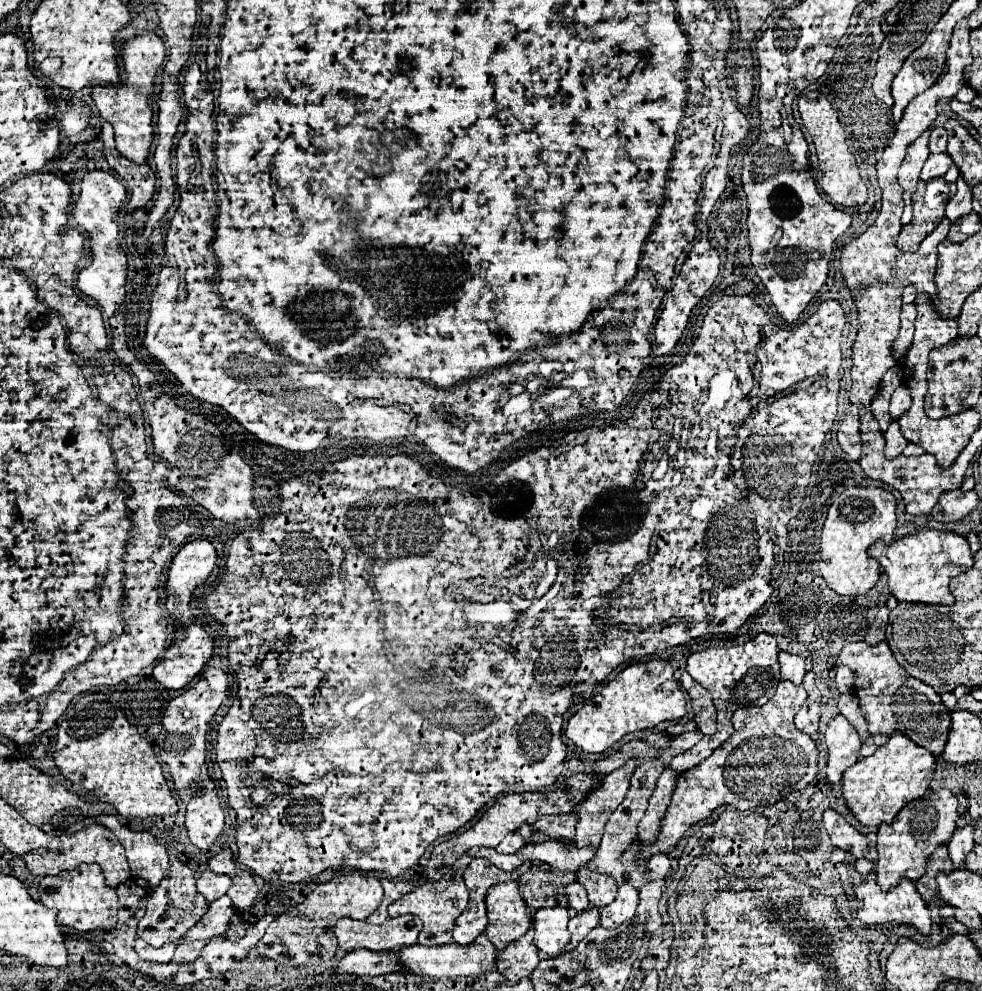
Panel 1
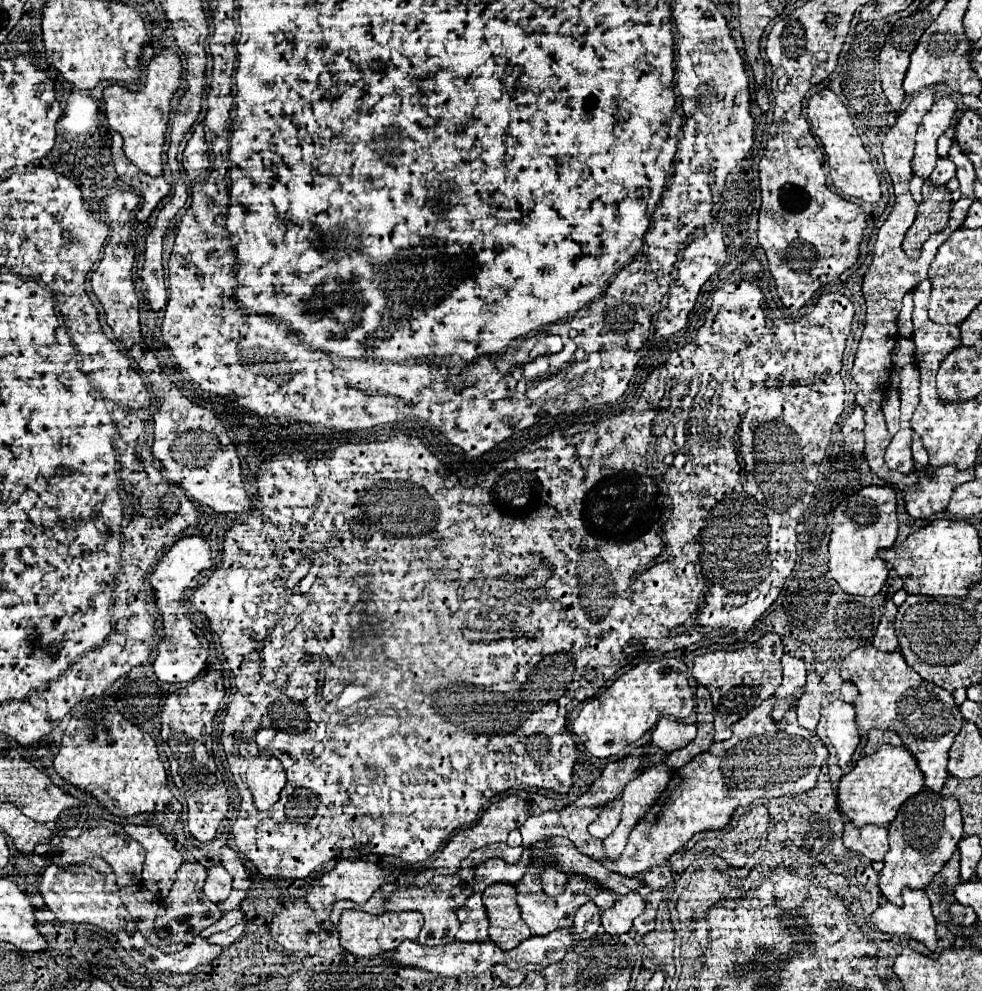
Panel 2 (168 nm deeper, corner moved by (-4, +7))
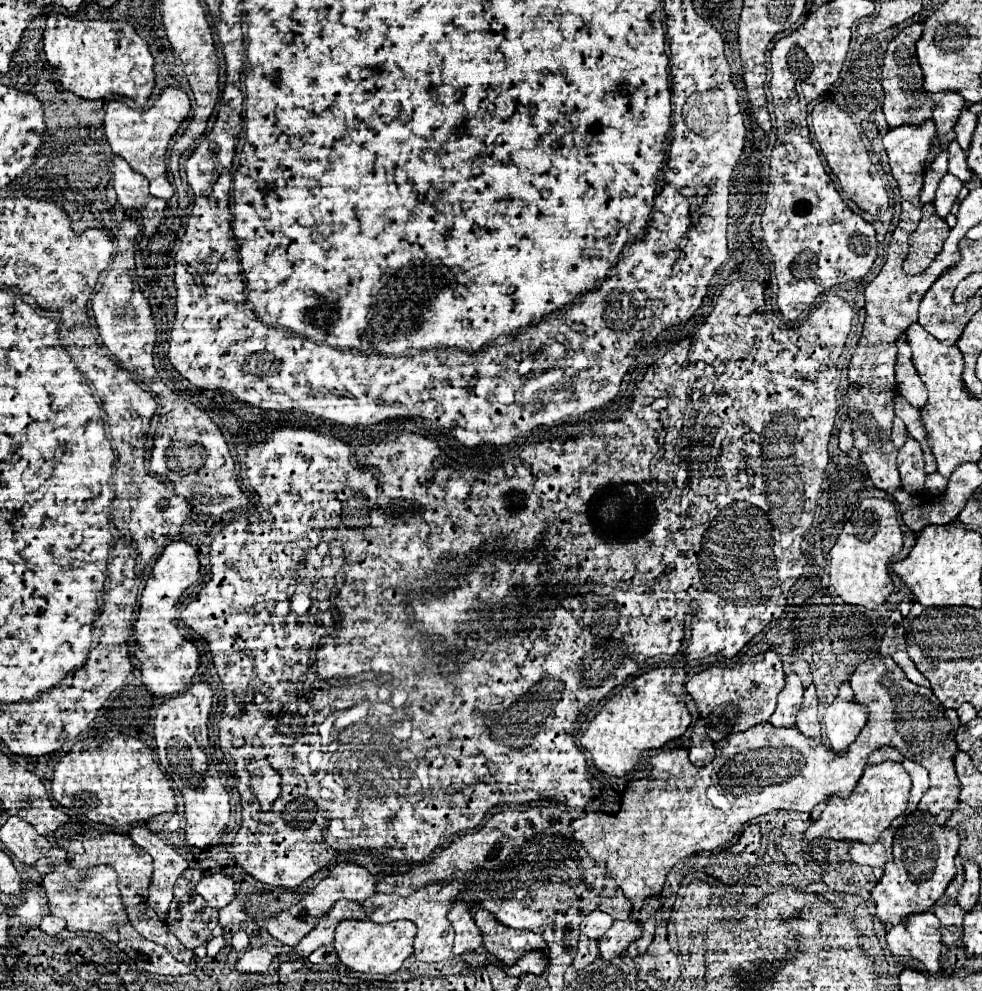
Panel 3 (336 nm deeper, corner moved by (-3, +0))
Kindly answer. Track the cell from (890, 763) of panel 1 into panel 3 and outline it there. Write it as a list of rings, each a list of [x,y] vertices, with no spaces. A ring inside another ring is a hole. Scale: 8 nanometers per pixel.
[[[882,762],[876,766],[868,766],[848,798],[832,796],[828,800],[822,816],[806,828],[804,840],[832,838],[832,840],[874,844],[878,840],[878,836],[886,828],[890,828],[890,824],[898,816],[904,814],[904,810],[908,806],[908,792],[910,792],[910,776],[902,768],[902,764]]]

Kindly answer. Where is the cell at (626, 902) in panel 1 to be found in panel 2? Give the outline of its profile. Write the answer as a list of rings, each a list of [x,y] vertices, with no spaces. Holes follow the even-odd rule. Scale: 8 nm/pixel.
[[[625,893],[621,895],[613,907],[605,909],[601,915],[601,925],[605,933],[611,935],[619,935],[619,933],[627,933],[633,927],[633,919],[637,915],[641,915],[645,909],[645,901],[639,893]]]

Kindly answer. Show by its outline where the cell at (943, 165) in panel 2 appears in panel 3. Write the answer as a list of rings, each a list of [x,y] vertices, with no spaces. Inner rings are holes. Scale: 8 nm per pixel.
[[[946,174],[942,178],[942,182],[938,186],[938,192],[936,192],[936,202],[934,202],[934,208],[936,208],[938,216],[946,218],[950,214],[950,208],[956,202],[956,196],[962,190],[962,186],[964,184],[956,176],[952,176],[952,174]]]

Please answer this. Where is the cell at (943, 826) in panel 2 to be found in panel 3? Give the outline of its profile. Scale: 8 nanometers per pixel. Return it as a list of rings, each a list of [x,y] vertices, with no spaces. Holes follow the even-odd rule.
[[[916,810],[904,816],[904,824],[894,836],[894,862],[884,866],[882,880],[872,890],[876,902],[876,916],[880,922],[896,926],[912,912],[928,912],[944,894],[950,880],[956,876],[954,858],[958,852],[958,832],[948,826],[936,826],[934,816]]]

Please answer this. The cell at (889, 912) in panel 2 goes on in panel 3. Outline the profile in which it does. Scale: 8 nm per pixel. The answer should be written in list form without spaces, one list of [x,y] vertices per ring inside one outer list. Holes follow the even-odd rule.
[[[932,912],[912,914],[906,924],[888,928],[886,942],[892,954],[920,960],[928,974],[936,974],[940,970],[940,924]]]

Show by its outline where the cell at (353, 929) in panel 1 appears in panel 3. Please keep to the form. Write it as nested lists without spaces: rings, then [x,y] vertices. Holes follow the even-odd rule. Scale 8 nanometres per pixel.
[[[344,920],[336,926],[334,948],[338,960],[356,972],[374,972],[374,974],[392,974],[402,962],[412,954],[412,942],[416,936],[416,926],[410,920],[398,920],[388,924],[374,924],[370,920]]]

